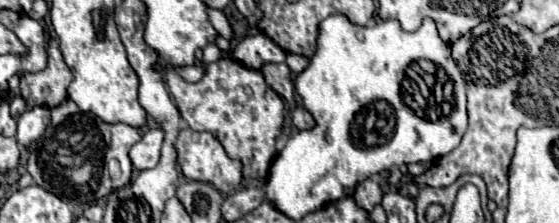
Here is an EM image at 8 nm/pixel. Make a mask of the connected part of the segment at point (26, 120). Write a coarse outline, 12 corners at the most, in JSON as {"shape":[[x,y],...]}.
{"shape":[[45,106],[29,108],[17,118],[17,142],[31,144],[51,122]]}

